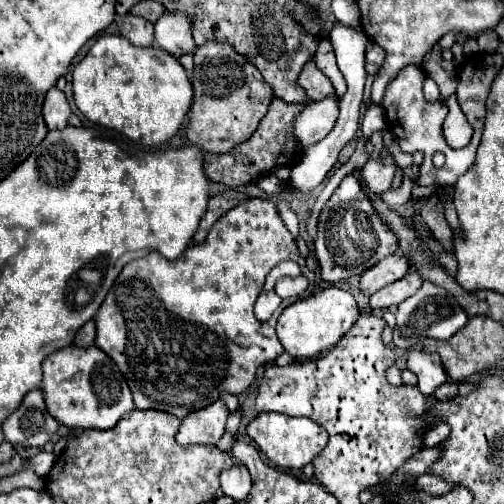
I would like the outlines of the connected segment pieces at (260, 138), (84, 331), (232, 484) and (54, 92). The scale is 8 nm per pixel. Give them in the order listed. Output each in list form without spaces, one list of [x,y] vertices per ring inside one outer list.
[[[274,97],[270,107],[268,107],[268,113],[266,117],[260,121],[258,129],[254,131],[254,135],[236,145],[232,151],[228,153],[206,153],[204,155],[204,169],[206,169],[206,175],[216,181],[216,183],[224,183],[228,187],[240,187],[240,185],[246,185],[250,183],[252,179],[258,179],[262,175],[266,175],[274,165],[288,165],[288,167],[294,167],[302,155],[302,149],[300,145],[296,143],[294,139],[294,133],[292,133],[292,123],[294,123],[294,117],[296,113],[302,111],[302,105],[292,105],[292,103],[284,103],[282,99]]]
[[[88,321],[88,323],[76,333],[74,345],[78,345],[78,347],[90,347],[90,345],[94,345],[94,337],[96,337],[96,325],[94,325],[94,321]]]
[[[234,465],[232,469],[226,469],[220,473],[220,485],[222,485],[224,495],[228,495],[236,501],[242,501],[250,493],[252,479],[244,465]]]
[[[52,87],[46,93],[46,101],[44,101],[44,109],[42,109],[42,115],[44,115],[48,129],[64,129],[70,113],[72,111],[70,111],[70,105],[68,105],[64,93],[60,89]]]

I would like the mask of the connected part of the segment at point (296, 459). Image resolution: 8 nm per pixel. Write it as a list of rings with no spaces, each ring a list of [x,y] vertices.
[[[260,413],[250,425],[248,435],[260,447],[260,451],[278,467],[282,469],[302,469],[308,465],[328,443],[328,433],[324,427],[314,423],[308,417],[288,417],[282,413]]]

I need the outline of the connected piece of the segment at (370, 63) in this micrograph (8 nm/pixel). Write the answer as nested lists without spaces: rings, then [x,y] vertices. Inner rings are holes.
[[[368,43],[368,47],[366,47],[366,71],[376,73],[382,67],[384,57],[386,57],[386,53],[384,53],[384,49],[380,45]]]

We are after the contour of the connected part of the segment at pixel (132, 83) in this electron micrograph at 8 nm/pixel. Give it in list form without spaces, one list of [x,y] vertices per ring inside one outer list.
[[[102,35],[72,71],[74,103],[94,123],[116,129],[132,141],[158,147],[182,127],[194,89],[180,61],[160,47],[132,47],[122,35]]]

